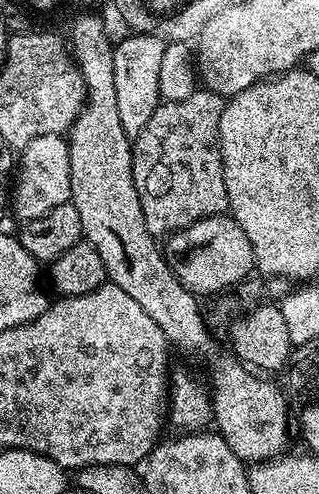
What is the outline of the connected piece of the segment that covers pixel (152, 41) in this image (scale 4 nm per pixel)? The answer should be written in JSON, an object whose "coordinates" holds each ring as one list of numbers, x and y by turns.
{"coordinates":[[127,34,123,41,113,48,113,90,117,90,117,115,121,118,121,127,132,138,139,136,141,130,153,118,153,110,161,103,158,88,162,54,165,44,157,36]]}

